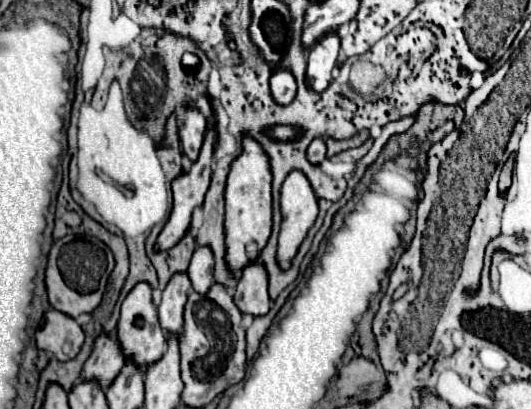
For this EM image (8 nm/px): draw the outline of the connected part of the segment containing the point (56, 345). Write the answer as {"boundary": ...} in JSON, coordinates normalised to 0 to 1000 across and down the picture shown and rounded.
{"boundary":[[[92,756],[85,765],[81,795],[66,814],[70,848],[100,863],[111,883],[137,878],[156,844],[156,809],[141,780],[119,770],[115,760]]]}

